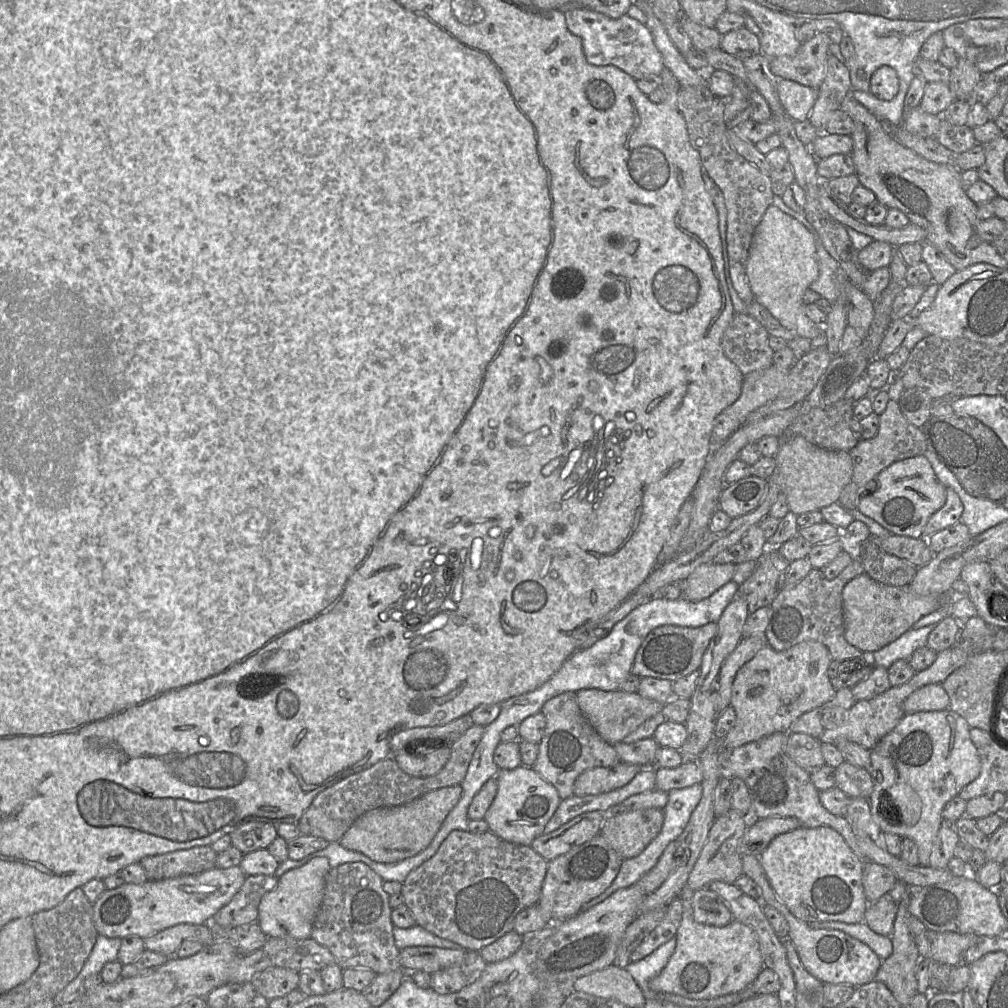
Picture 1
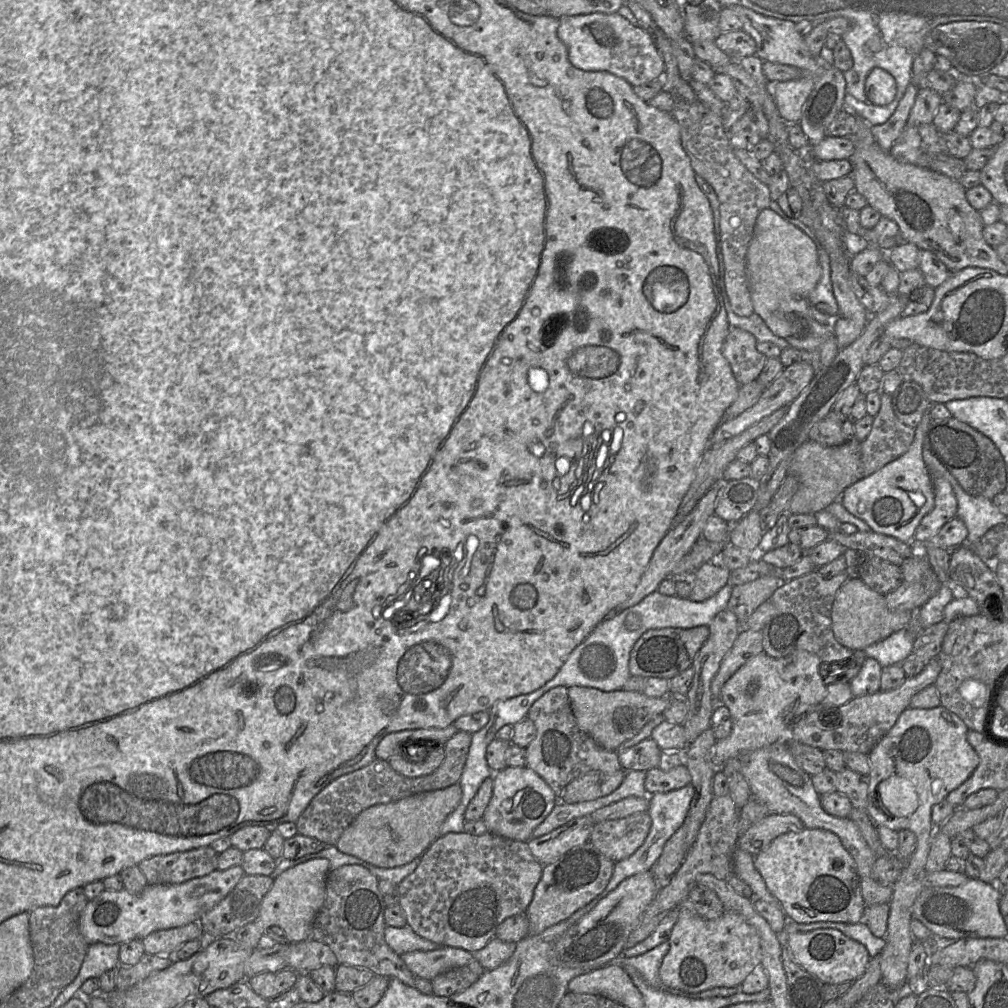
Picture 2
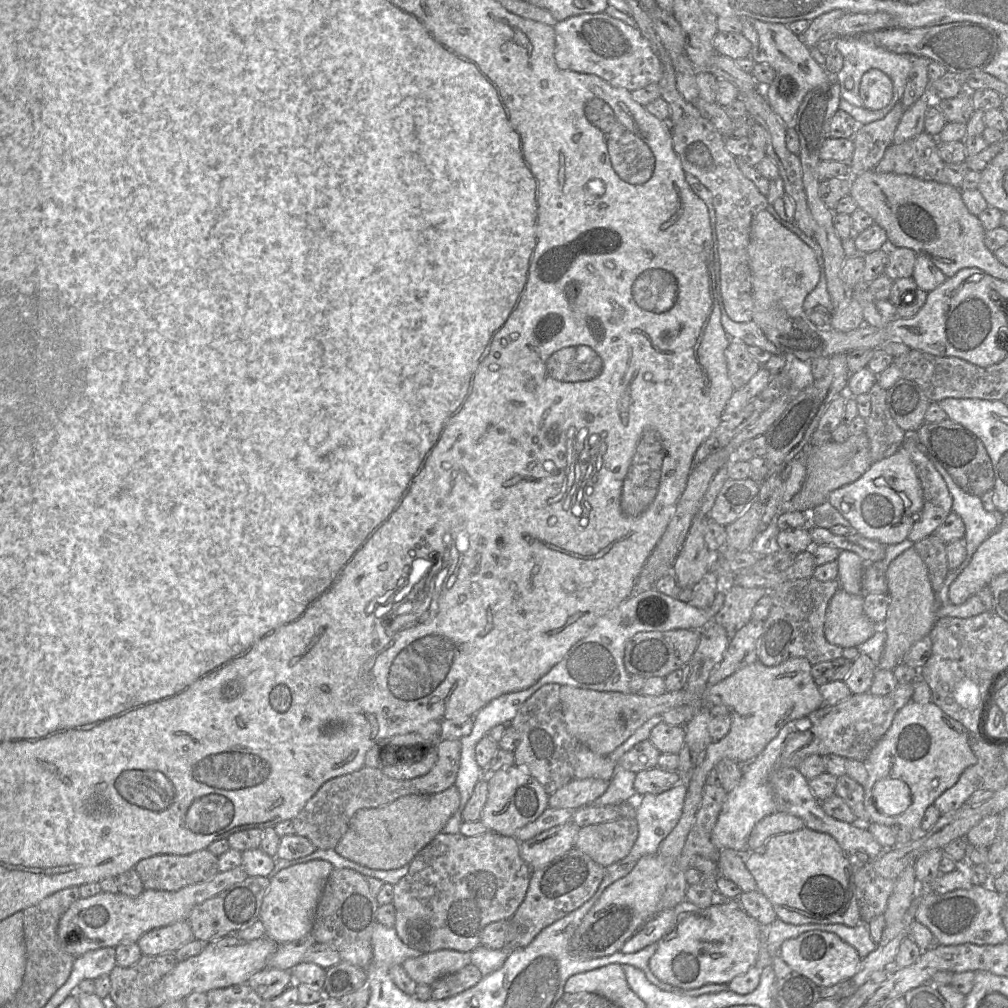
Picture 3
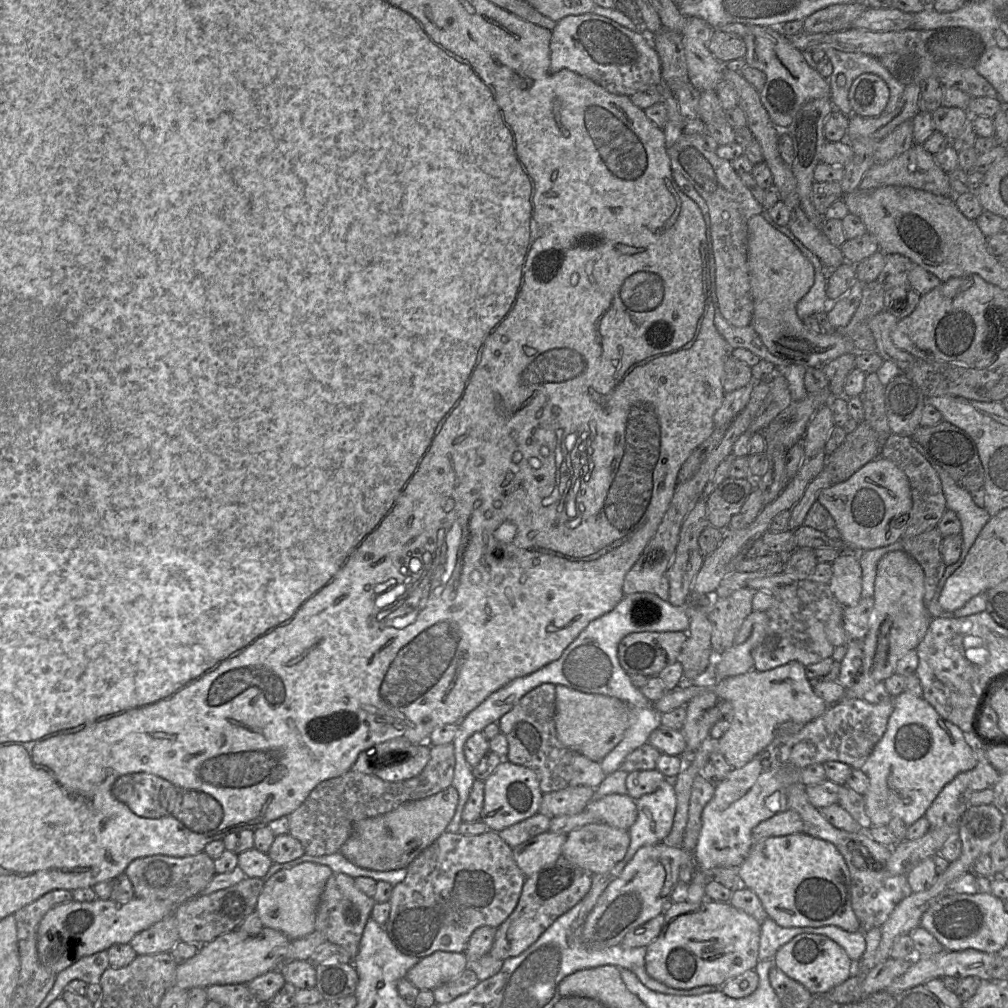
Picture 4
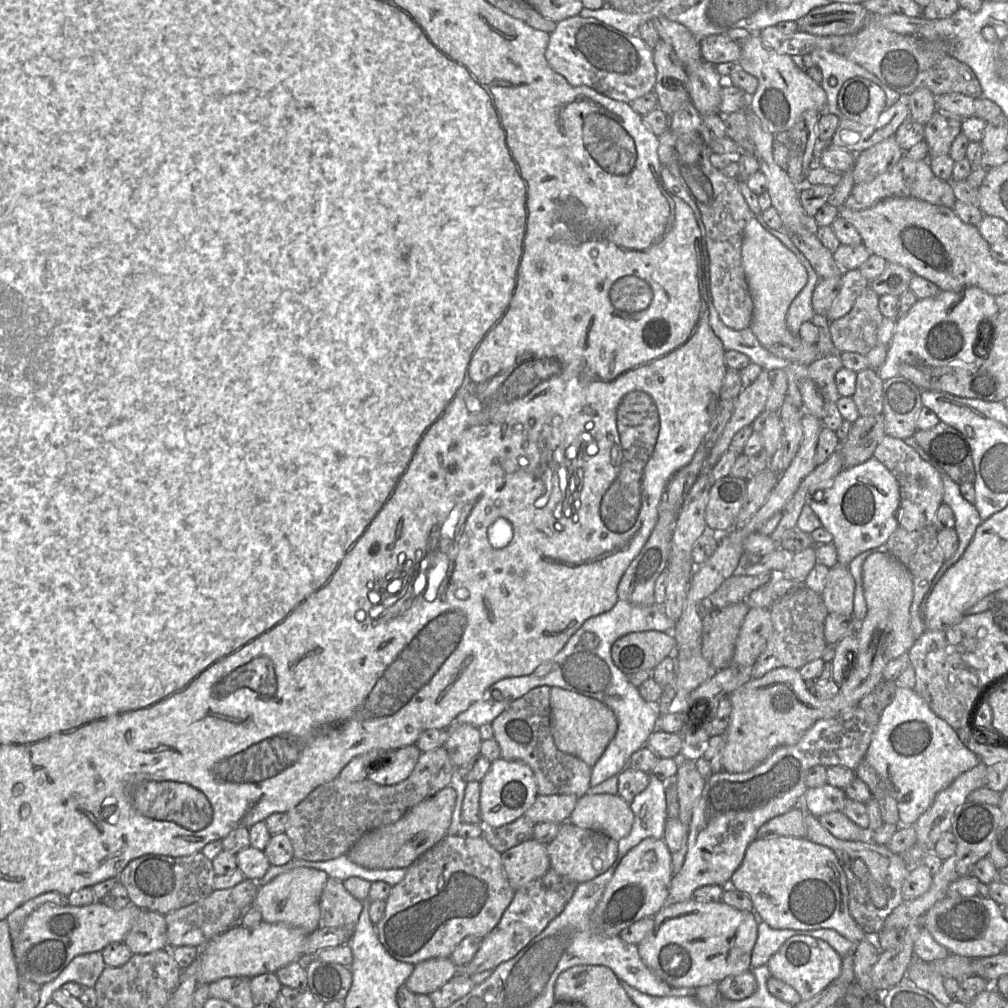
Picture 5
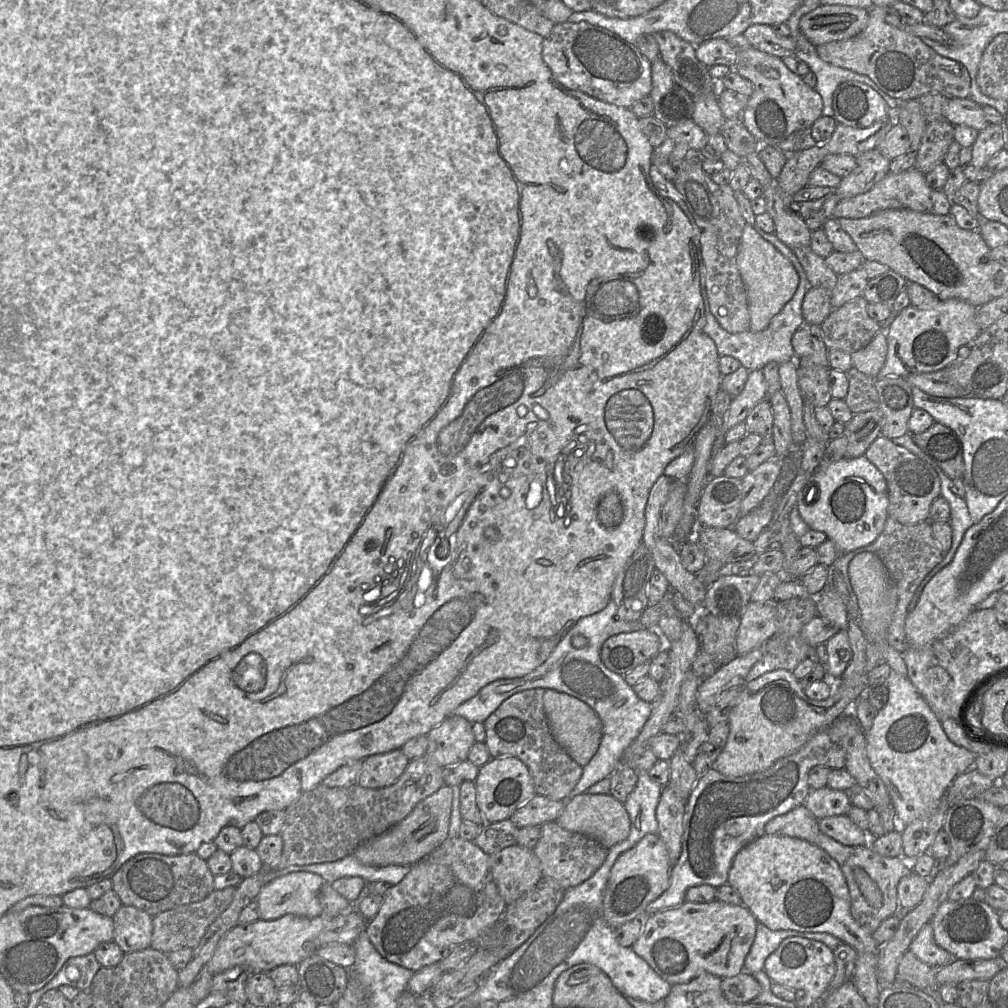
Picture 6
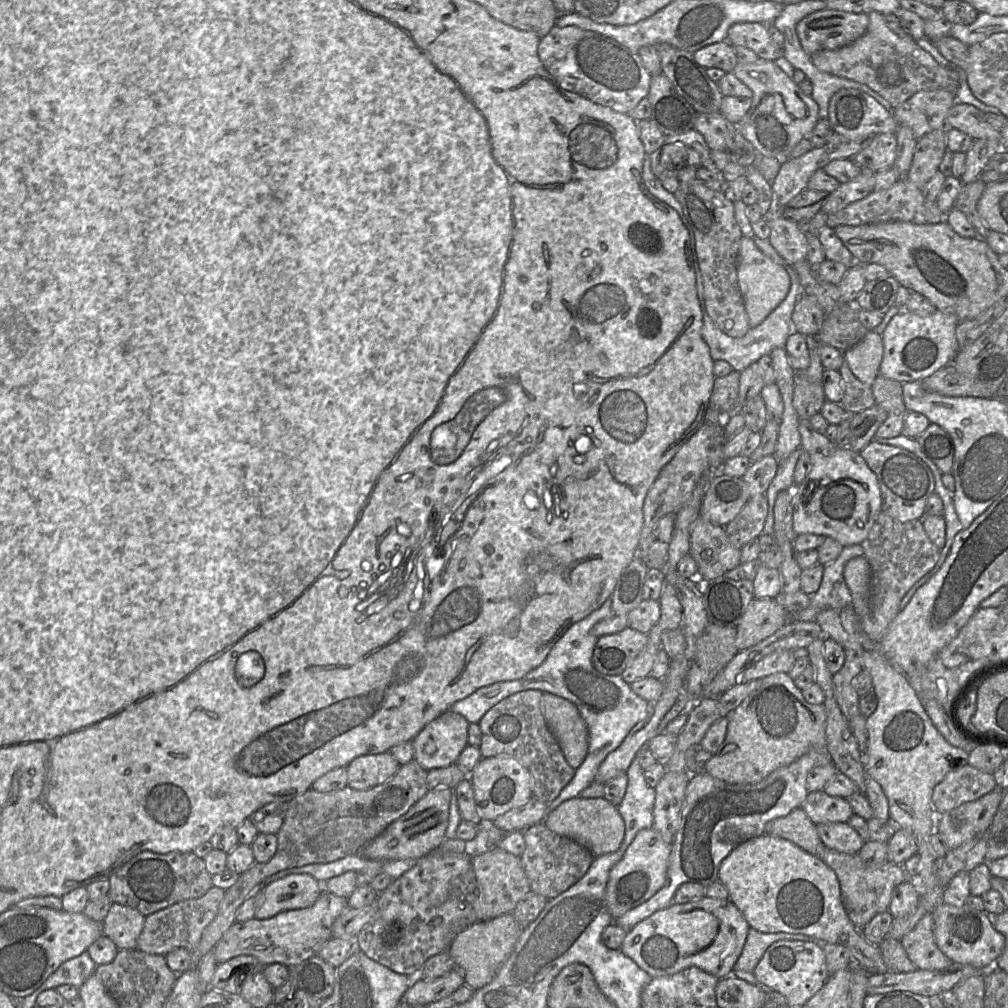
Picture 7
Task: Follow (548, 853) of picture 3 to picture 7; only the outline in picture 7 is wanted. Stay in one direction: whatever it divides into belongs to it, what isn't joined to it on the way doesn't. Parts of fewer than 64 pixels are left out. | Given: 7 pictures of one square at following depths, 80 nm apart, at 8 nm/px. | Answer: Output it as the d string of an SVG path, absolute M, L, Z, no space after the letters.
M496 847L472 857L471 862L478 883L477 897L473 907L477 922L492 920L511 913L518 902L531 893L530 883L520 856Z

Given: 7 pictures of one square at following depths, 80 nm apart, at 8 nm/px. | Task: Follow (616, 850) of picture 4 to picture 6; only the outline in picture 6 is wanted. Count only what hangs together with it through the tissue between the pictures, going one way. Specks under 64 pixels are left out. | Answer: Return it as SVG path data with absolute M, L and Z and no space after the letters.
M547 822L540 828L541 836L532 850L539 859L542 876L550 878L564 890L587 880L607 858L609 849L590 836L566 830L557 822Z

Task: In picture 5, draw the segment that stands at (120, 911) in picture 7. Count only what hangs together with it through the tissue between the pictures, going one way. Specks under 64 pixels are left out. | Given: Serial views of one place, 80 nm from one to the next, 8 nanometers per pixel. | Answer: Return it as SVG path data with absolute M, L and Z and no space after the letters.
M141 909L123 943L133 954L148 954L168 948L165 915Z

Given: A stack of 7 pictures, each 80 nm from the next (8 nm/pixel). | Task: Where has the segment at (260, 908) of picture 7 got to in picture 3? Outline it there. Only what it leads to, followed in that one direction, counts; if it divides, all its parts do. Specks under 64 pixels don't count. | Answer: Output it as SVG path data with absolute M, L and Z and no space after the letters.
M316 859L280 870L270 880L261 904L259 920L265 927L265 936L280 945L310 935L324 884L333 869L330 862Z

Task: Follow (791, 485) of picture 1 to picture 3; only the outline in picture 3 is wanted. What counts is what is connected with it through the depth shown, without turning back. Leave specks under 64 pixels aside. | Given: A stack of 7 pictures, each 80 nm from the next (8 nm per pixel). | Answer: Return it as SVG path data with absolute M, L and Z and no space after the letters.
M865 432L851 435L843 443L826 442L816 447L808 447L801 453L806 466L806 478L801 490L788 503L782 503L780 513L790 510L809 512L825 503L830 493L858 480L872 465L869 440Z

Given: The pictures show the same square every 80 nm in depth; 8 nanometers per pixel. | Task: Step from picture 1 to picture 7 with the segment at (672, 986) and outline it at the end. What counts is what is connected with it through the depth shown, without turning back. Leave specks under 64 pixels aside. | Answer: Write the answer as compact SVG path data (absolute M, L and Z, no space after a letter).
M708 896L686 903L673 903L628 930L620 950L652 977L672 975L696 966L723 979L731 976L745 945L750 926L728 899Z

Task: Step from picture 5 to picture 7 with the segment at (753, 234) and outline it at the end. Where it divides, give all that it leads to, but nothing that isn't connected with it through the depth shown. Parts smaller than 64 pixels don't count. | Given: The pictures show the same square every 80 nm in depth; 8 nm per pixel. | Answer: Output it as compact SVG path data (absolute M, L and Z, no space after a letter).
M743 236L741 239L737 276L750 328L760 325L782 303L790 290L790 275L785 267L767 257L750 237Z

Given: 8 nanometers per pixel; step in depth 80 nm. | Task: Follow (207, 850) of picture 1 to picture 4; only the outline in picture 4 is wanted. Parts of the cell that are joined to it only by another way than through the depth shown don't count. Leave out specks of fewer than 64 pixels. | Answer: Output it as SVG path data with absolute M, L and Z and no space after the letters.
M204 851L186 857L152 855L133 860L125 869L135 898L172 901L182 904L200 895L216 875L214 860Z

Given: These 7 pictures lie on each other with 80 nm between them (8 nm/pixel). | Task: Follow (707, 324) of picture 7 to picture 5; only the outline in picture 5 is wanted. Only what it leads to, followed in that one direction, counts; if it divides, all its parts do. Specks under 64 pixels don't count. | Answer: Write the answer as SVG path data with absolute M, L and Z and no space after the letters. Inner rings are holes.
M761 215L755 216L762 226L773 236L777 237L790 251L792 251L799 262L806 268L808 279L807 283L797 297L791 303L787 316L786 323L790 332L794 335L799 334L799 329L804 322L810 321L813 317L814 310L812 307L812 294L813 291L820 281L820 278L812 268L810 262L801 253L801 251L795 246L787 232L774 230L770 228L763 220ZM710 287L707 305L710 312L710 327L715 335L721 340L726 352L731 350L741 352L750 358L751 363L761 366L764 371L773 369L784 370L786 367L789 367L791 363L788 360L778 358L762 347L750 328L733 330L728 328L721 321L718 312L710 299Z

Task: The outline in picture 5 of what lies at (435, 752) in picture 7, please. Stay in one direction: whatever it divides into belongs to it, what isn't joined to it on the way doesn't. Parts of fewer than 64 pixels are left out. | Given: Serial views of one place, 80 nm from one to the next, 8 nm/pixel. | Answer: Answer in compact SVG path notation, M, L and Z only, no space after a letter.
M454 722L446 730L447 740L443 747L456 768L467 765L480 755L482 738L479 728L467 723Z

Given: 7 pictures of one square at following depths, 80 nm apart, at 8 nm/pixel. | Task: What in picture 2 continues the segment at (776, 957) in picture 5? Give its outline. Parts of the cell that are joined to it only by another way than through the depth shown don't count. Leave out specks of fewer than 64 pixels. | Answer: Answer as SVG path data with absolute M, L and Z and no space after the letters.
M835 929L792 932L788 935L788 943L796 963L824 984L856 981L864 974L871 958L863 944Z

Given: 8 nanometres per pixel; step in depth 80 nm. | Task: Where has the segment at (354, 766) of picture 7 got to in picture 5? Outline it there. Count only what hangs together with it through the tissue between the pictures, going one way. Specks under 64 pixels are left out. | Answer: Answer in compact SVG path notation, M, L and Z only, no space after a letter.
M415 744L382 753L370 761L367 779L380 785L397 784L411 774L421 753Z

